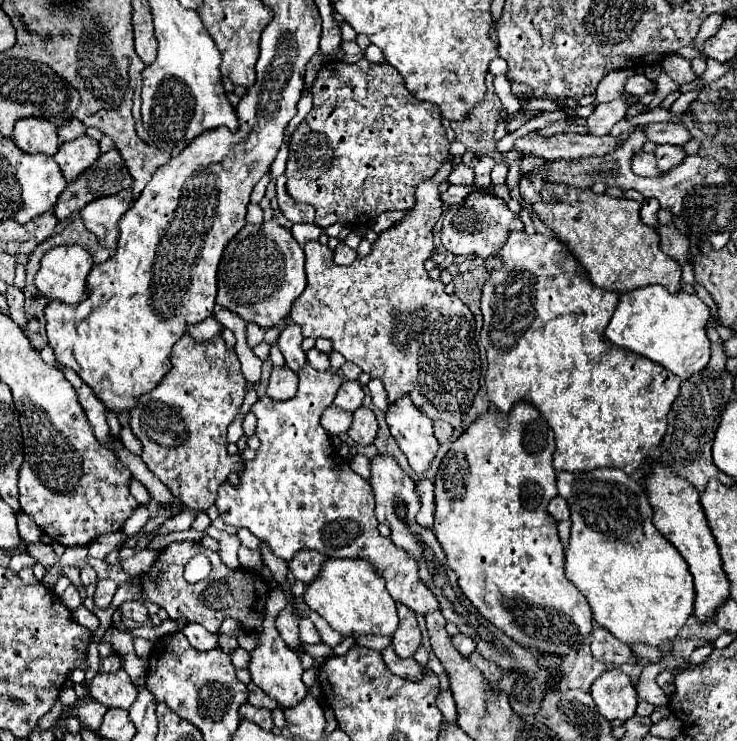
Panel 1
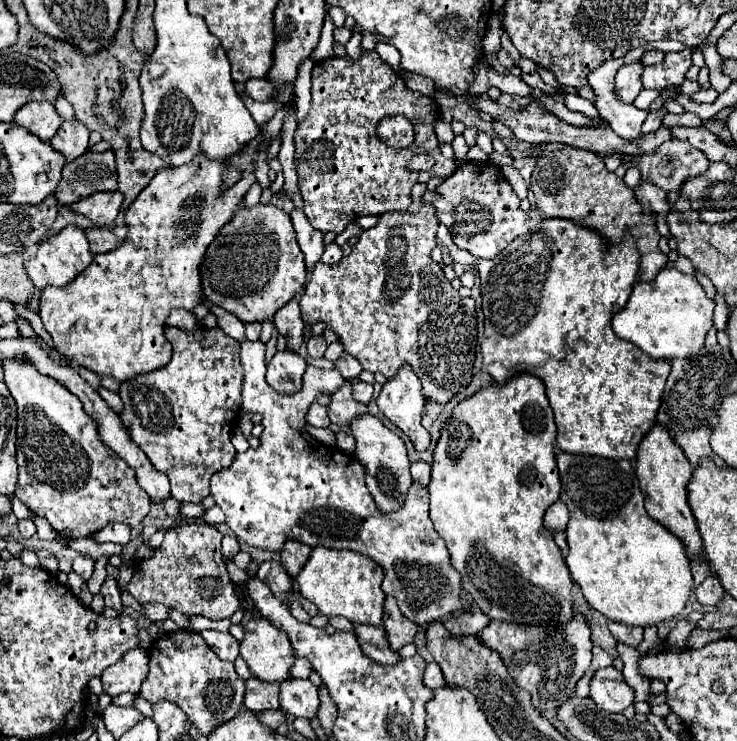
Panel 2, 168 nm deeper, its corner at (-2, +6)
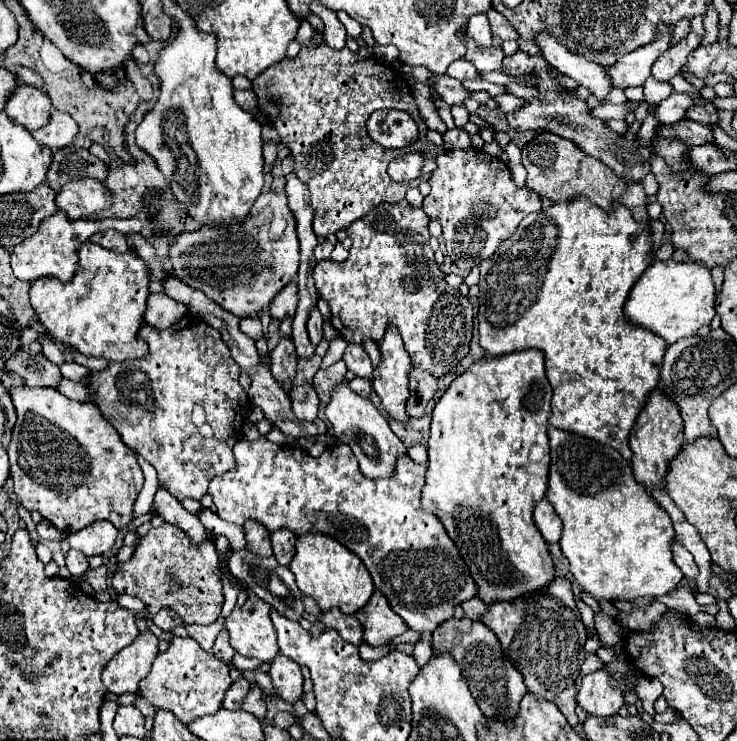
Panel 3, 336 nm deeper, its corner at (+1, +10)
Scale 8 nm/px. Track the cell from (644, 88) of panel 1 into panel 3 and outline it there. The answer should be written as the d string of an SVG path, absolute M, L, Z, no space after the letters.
M690 32L682 42L674 44L668 48L668 52L664 52L664 56L660 56L660 60L656 60L656 64L652 66L652 76L660 82L668 82L670 78L674 78L676 74L680 74L682 66L686 64L688 54L700 44L700 38Z

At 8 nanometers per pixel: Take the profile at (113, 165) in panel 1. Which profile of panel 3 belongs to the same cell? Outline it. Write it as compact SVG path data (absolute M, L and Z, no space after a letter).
M66 146L58 152L54 152L54 160L52 160L52 168L48 170L48 184L52 190L60 192L60 188L66 182L72 180L82 180L82 178L94 178L104 182L108 174L108 166L92 156L86 148L78 148L78 146Z

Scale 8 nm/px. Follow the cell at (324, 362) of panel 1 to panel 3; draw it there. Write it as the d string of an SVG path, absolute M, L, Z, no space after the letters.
M314 306L312 312L310 312L310 318L308 318L308 334L310 334L310 342L314 346L318 346L318 342L322 340L322 316L318 312L318 308Z

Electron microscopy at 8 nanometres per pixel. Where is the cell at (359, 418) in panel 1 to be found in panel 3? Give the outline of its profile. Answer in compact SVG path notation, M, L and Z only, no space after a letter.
M340 360L336 364L332 364L326 370L318 370L314 376L314 388L318 392L318 398L322 404L326 404L330 400L332 388L336 388L336 384L344 384L344 374L346 374L346 364Z

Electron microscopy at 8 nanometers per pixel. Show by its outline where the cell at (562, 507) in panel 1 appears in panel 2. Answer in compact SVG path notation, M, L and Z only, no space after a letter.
M557 500L553 506L547 508L545 518L543 518L543 524L545 524L547 530L551 530L551 532L565 530L567 522L569 522L569 512L567 512L567 506L561 500Z

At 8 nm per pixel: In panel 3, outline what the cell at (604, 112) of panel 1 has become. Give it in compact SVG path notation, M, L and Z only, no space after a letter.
M660 26L660 34L654 42L642 48L636 48L630 54L624 54L616 64L608 68L612 84L620 90L626 90L630 86L642 86L650 76L650 66L654 64L654 60L670 48L670 38L672 38L672 32Z

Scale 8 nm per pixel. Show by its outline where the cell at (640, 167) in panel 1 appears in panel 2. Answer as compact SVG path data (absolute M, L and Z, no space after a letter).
M637 48L631 50L627 56L617 58L617 60L607 60L605 64L601 64L599 68L595 68L593 72L587 74L587 84L591 86L591 90L595 92L595 108L599 110L599 116L609 124L609 128L619 134L621 138L627 140L639 140L639 130L643 120L647 118L647 110L639 110L633 104L625 104L619 100L619 96L615 96L615 74L619 70L619 66L627 64L627 62L635 62L641 58L645 50Z

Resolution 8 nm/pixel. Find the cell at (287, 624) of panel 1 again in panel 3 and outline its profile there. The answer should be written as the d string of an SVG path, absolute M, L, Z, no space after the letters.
M246 522L244 524L244 532L246 532L246 548L256 554L256 556L272 556L272 542L270 542L270 532L258 524L258 522Z

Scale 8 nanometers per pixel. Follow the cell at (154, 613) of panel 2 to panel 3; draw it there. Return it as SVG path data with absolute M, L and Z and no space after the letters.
M164 608L164 610L160 610L160 612L154 616L154 624L156 624L158 628L162 628L164 632L172 632L174 626L180 626L180 624L184 624L184 622L180 620L180 616L176 616L176 612L172 612L170 608Z

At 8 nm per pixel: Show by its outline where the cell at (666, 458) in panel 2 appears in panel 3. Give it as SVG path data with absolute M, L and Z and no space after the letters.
M654 390L650 394L650 398L646 400L646 406L642 408L632 432L630 432L630 450L632 450L632 470L634 470L634 478L638 484L642 484L646 488L646 492L652 492L654 488L664 490L666 488L666 480L664 476L668 474L668 464L672 462L674 454L678 454L682 450L684 444L684 432L682 432L682 418L678 414L678 408L672 400L664 398L664 394L660 390Z

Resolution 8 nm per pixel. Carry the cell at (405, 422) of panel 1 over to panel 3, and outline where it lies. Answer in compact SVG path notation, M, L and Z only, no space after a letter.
M390 326L384 340L380 342L382 362L374 370L372 386L382 400L384 410L400 424L410 420L406 402L410 398L410 356L404 348L400 332Z

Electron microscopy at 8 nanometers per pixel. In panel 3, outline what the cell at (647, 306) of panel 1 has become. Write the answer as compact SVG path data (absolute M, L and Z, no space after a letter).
M654 260L652 266L644 270L638 282L632 286L628 300L624 304L624 316L630 324L642 326L656 336L664 338L668 344L680 338L694 336L702 326L708 326L714 318L714 284L710 270L698 262L674 262L674 260Z

